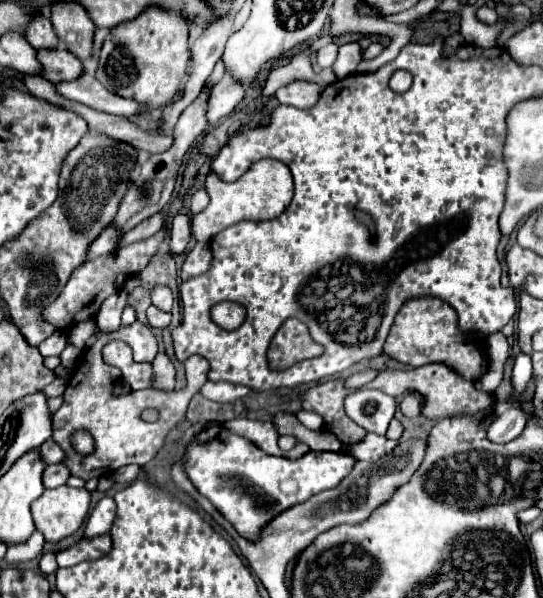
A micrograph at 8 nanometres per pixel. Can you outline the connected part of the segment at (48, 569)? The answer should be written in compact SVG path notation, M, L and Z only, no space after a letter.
M44 553L40 557L40 571L44 575L54 575L58 571L58 565L56 565L56 555L54 553Z

